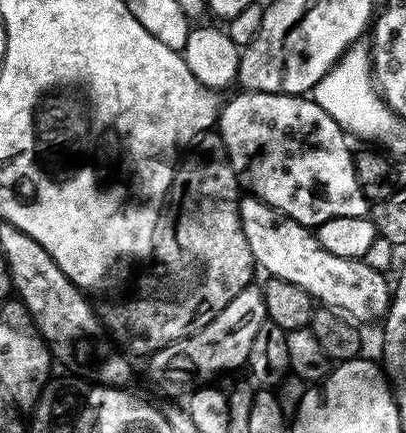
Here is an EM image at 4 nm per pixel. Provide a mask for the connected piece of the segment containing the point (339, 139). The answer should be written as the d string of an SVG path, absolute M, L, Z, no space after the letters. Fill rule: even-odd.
M238 91L230 102L221 106L217 132L226 145L226 153L241 184L251 194L290 217L296 223L317 227L328 219L364 217L368 213L366 196L360 191L360 183L354 170L354 153L346 146L347 134L313 99L293 93L251 93Z

